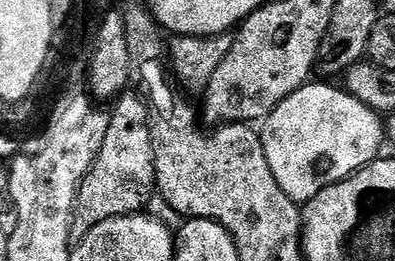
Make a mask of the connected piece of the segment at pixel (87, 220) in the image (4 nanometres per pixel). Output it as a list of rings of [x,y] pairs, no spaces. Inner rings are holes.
[[[124,92],[114,99],[113,107],[110,111],[111,119],[109,120],[109,132],[105,132],[105,144],[101,144],[101,152],[97,152],[97,160],[93,160],[93,164],[89,168],[89,172],[83,177],[83,183],[79,186],[79,195],[75,201],[75,215],[71,221],[71,240],[72,243],[77,244],[81,240],[85,240],[85,236],[89,236],[89,232],[93,228],[97,228],[97,224],[101,224],[105,220],[113,220],[114,218],[120,218],[121,216],[129,216],[130,214],[138,214],[144,209],[143,206],[152,197],[156,197],[157,191],[155,188],[155,157],[153,156],[153,139],[150,136],[150,112],[148,110],[148,103],[145,101],[142,93],[136,92]]]

